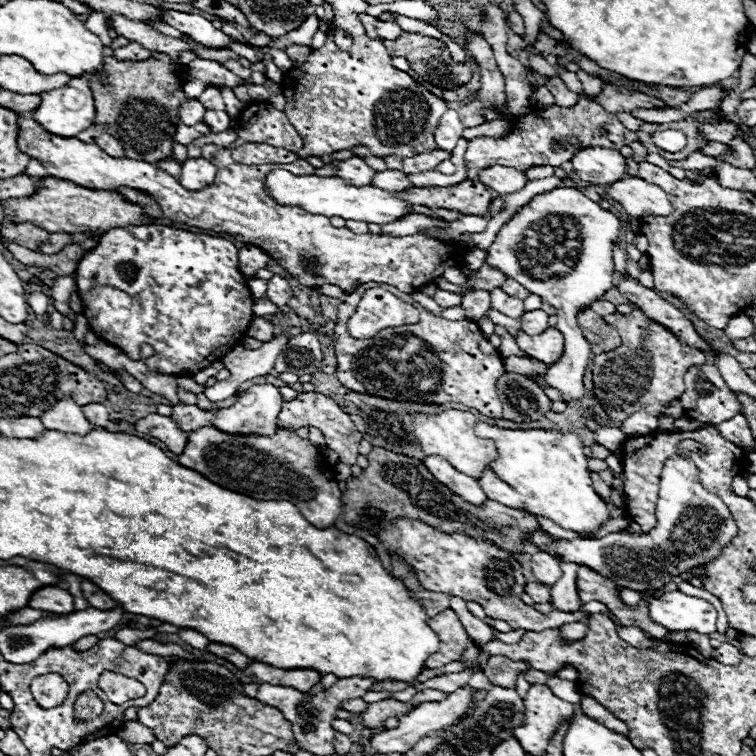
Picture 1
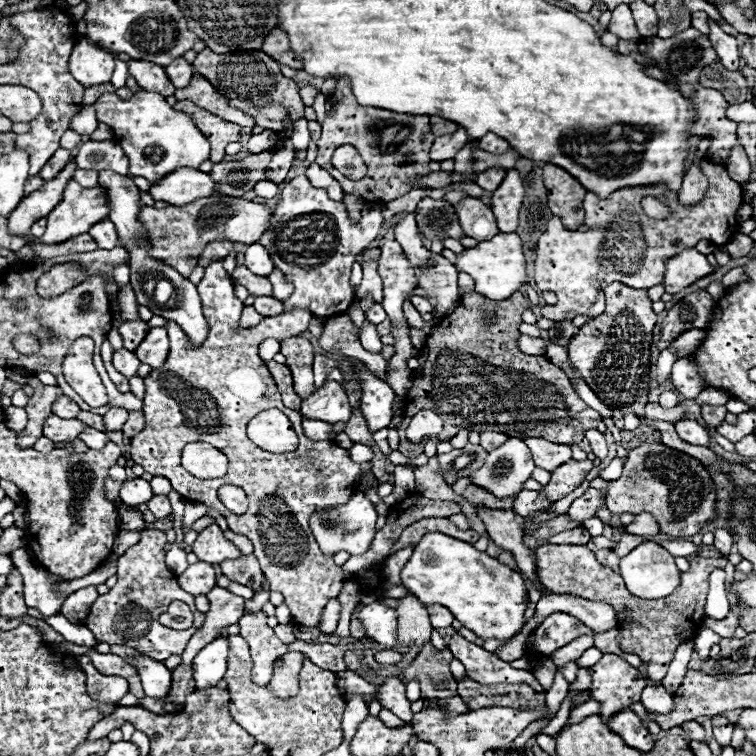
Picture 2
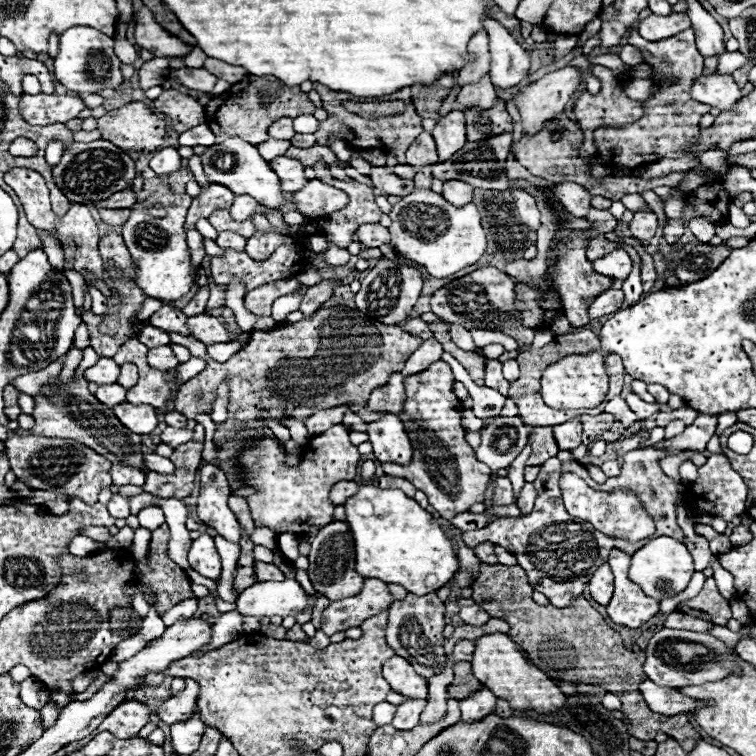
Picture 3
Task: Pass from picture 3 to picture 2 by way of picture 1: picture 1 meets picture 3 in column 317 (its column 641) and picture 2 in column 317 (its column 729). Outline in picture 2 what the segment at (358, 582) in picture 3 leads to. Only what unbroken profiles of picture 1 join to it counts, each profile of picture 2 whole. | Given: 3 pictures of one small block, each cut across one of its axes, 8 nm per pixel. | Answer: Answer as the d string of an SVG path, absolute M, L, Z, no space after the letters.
M356 492L344 506L328 508L326 514L312 514L310 528L324 556L334 556L342 550L346 550L350 556L360 556L370 548L374 540L376 516L378 514L376 514L374 504L364 496L364 492Z

